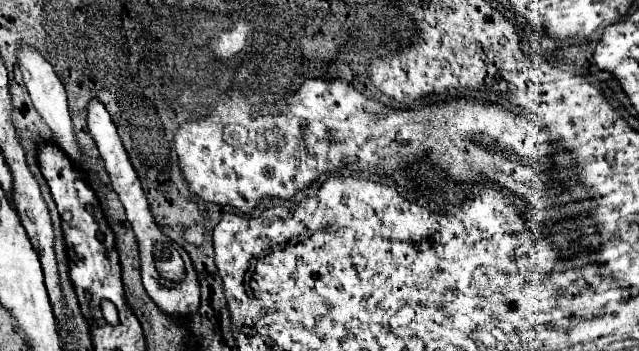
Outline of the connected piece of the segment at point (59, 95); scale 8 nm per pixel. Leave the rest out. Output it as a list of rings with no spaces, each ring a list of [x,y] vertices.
[[[29,45],[17,47],[17,61],[19,61],[19,69],[23,73],[23,81],[27,85],[27,91],[31,95],[35,109],[39,111],[39,115],[45,119],[45,123],[53,131],[53,141],[69,155],[69,159],[81,163],[81,151],[77,147],[77,141],[73,139],[73,125],[71,125],[71,117],[67,111],[67,95],[65,95],[65,87],[61,79],[57,77],[53,67],[43,59],[43,55],[35,47],[29,47]]]

